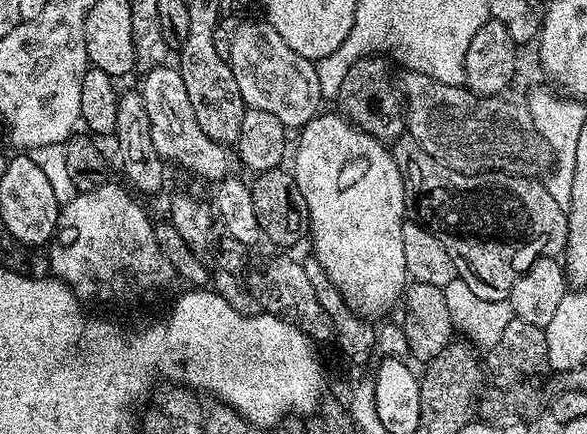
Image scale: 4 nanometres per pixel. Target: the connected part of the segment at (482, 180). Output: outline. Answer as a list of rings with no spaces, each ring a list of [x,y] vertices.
[[[401,136],[391,143],[392,158],[398,164],[398,172],[404,181],[404,204],[410,211],[411,217],[420,225],[438,236],[438,240],[442,240],[442,244],[446,244],[446,248],[452,257],[459,260],[466,269],[472,273],[467,279],[470,290],[480,296],[486,302],[502,301],[510,296],[510,292],[514,288],[514,280],[518,280],[518,276],[522,276],[528,271],[539,258],[556,258],[565,253],[568,244],[568,215],[566,210],[558,206],[558,202],[554,200],[554,196],[550,196],[547,185],[543,181],[537,180],[532,176],[523,174],[506,174],[503,172],[477,172],[475,174],[457,174],[451,170],[449,166],[443,166],[438,160],[434,160],[434,156],[430,156],[423,148],[417,144],[416,139],[411,136]]]

